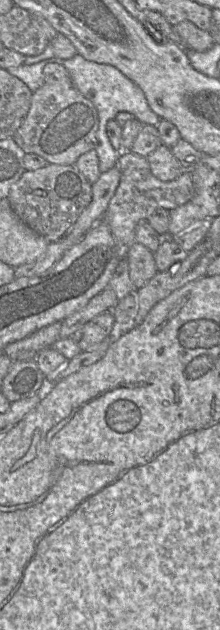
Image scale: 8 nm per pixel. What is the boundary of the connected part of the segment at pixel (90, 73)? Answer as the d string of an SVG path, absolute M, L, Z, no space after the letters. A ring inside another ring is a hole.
M52 41L48 44L42 54L38 56L25 56L24 64L32 65L43 60L49 61L46 64L57 63L63 65L69 72L75 88L83 96L89 99L96 108L98 113L98 130L96 147L94 150L98 155L99 170L101 173L105 173L116 166L117 159L120 155L120 153L112 146L106 130L107 123L114 119L119 112L131 113L143 125L156 126L162 120L149 107L143 90L116 67L108 64L100 64L93 61L88 61L79 54L67 60L56 58L54 56Z

